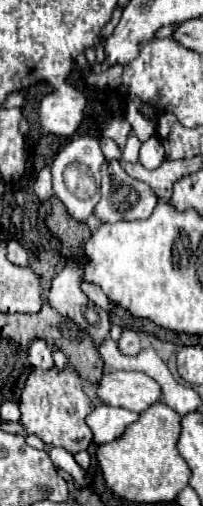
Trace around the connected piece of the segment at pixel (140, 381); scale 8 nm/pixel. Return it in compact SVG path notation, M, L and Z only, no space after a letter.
M105 371L95 385L95 393L105 405L123 407L135 413L145 411L161 399L159 385L145 373L135 371Z

